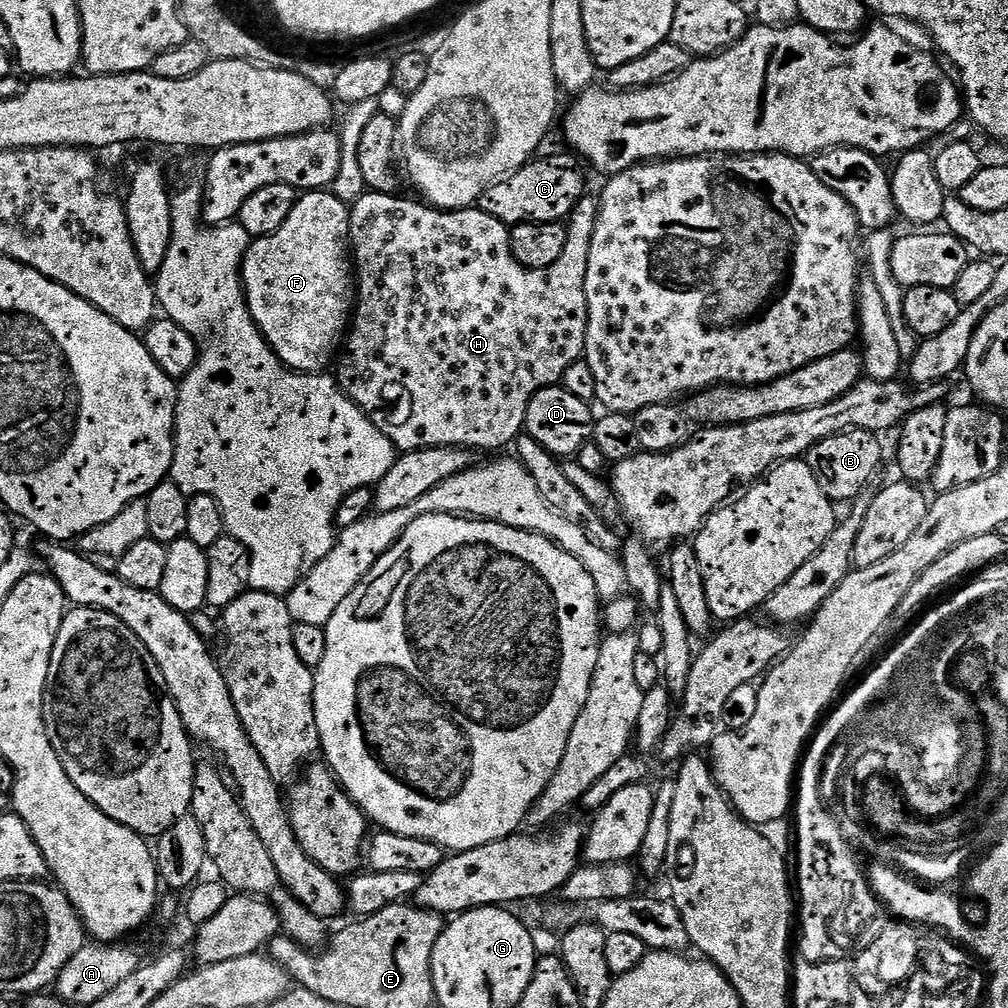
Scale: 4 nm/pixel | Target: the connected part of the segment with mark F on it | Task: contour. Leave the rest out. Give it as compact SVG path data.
M331 191L304 192L297 199L290 218L274 234L253 239L244 256L242 279L248 309L260 333L276 352L284 367L294 372L320 374L332 359L337 359L358 295L358 281L354 275L354 260L350 255L350 208Z

